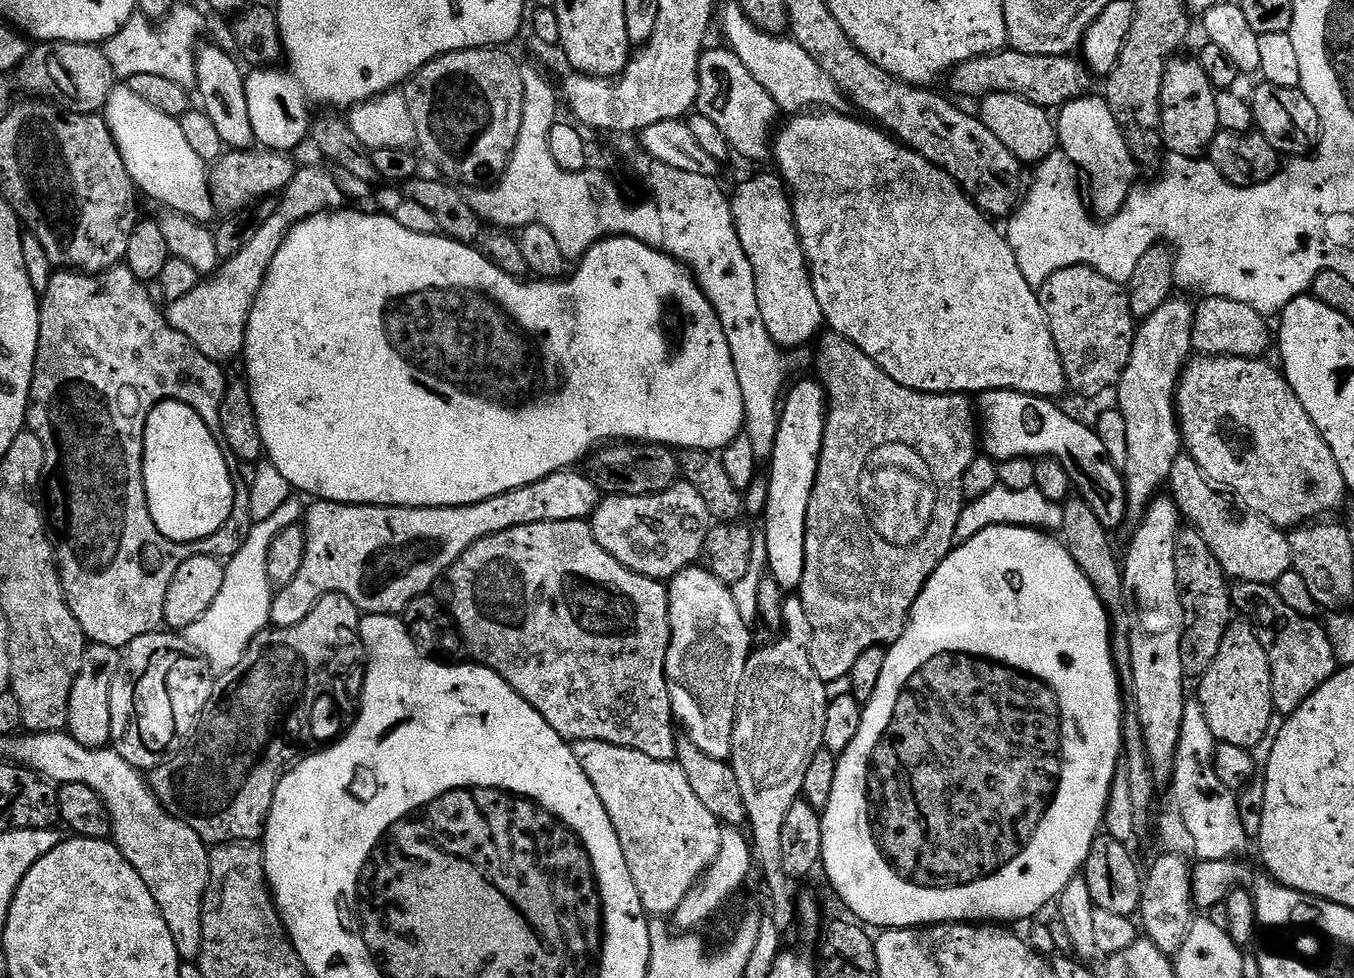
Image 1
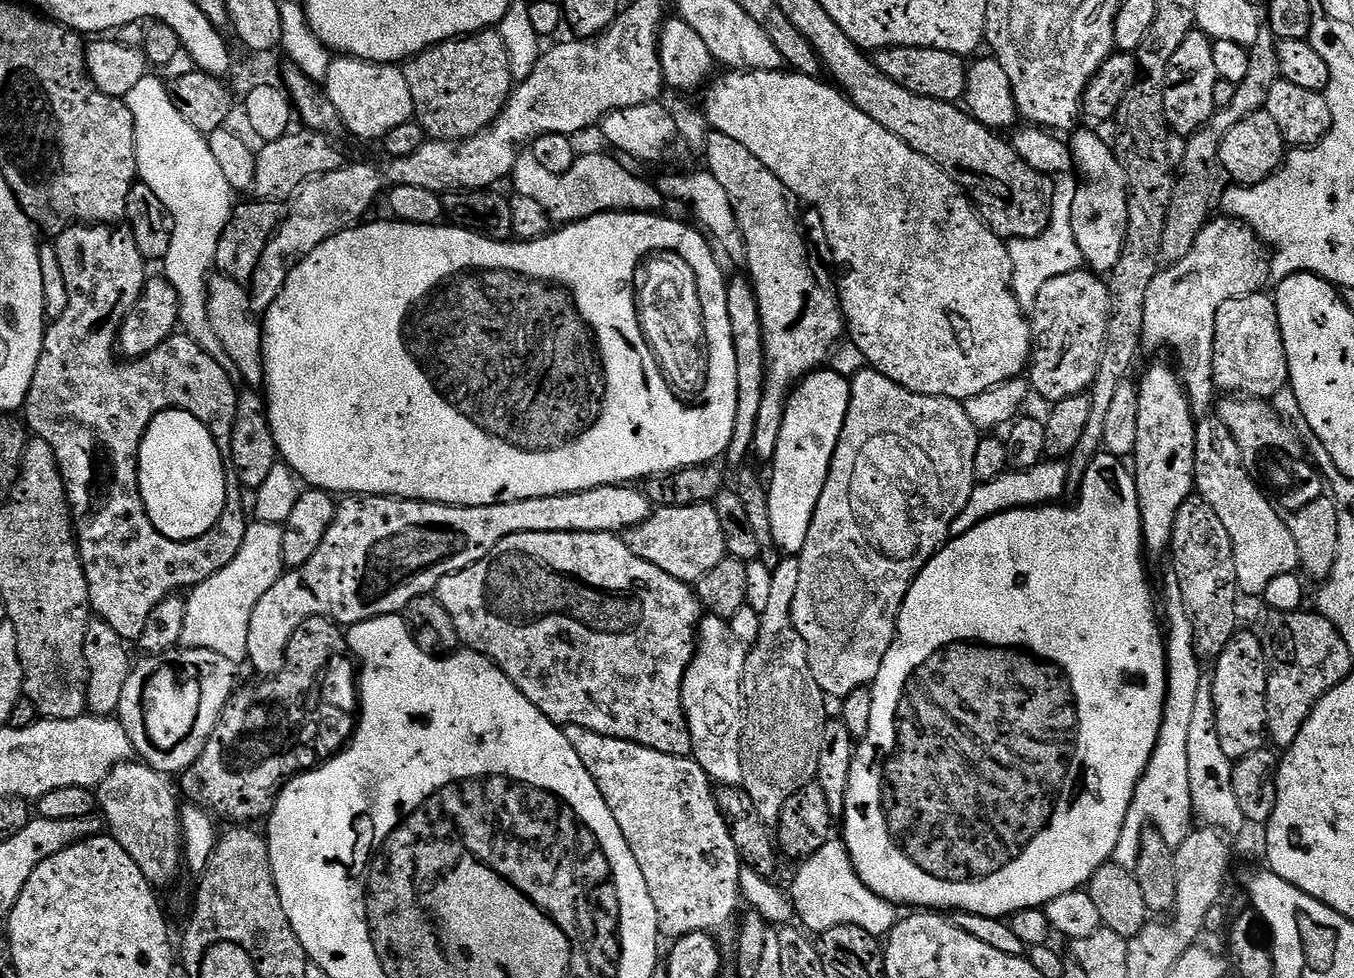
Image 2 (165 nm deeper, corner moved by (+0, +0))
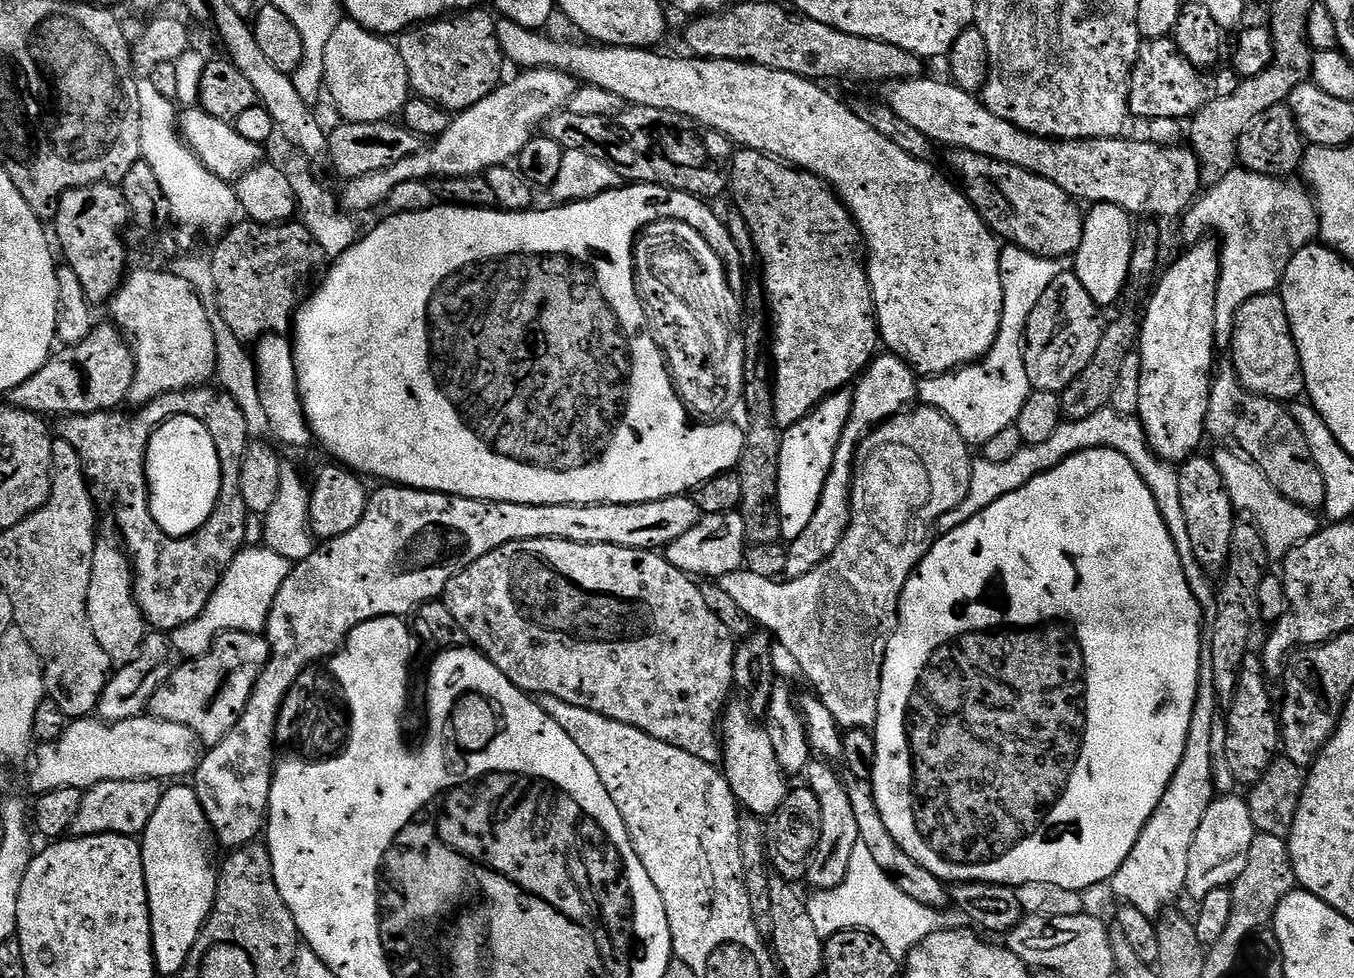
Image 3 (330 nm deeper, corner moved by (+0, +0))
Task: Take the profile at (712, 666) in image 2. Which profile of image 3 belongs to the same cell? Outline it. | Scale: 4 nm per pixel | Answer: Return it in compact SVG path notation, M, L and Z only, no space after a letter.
M743 703L727 705L722 717L722 771L741 809L761 818L771 818L790 791L789 777L780 767L767 727L755 724L753 713Z

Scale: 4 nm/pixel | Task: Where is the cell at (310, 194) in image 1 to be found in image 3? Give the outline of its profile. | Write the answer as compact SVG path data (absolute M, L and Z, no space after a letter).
M530 68L519 73L517 80L501 83L482 102L470 106L465 112L453 115L450 126L435 137L433 148L421 147L420 151L402 158L386 170L374 170L362 178L354 178L343 186L342 204L349 213L368 212L383 205L390 198L390 190L401 182L431 181L450 176L478 176L489 168L515 161L520 151L537 135L544 121L557 112L567 109L568 99L576 93L577 77L556 68Z

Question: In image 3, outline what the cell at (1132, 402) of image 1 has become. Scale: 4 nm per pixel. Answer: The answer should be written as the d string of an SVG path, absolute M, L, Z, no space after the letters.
M1240 166L1222 182L1211 185L1184 213L1179 224L1188 242L1214 234L1210 232L1220 235L1220 281L1214 322L1216 346L1223 350L1232 343L1234 322L1242 306L1250 298L1276 292L1290 258L1319 237L1320 209L1308 185L1299 179L1267 176Z

